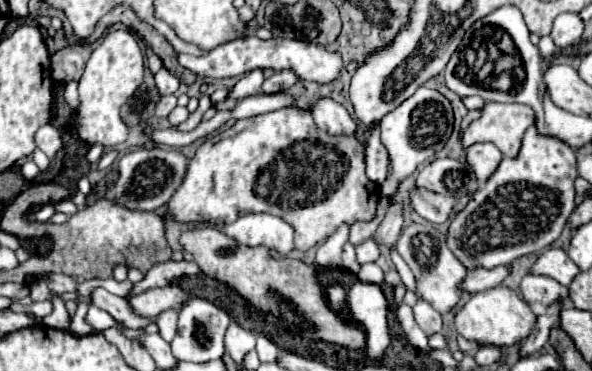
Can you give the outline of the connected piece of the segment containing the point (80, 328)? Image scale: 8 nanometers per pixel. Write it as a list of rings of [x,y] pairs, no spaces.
[[[78,295],[78,308],[72,317],[72,333],[74,335],[88,335],[88,333],[94,333],[94,329],[90,329],[90,325],[86,325],[86,321],[84,321],[84,313],[86,313],[86,309],[88,309],[88,302],[84,297]]]

